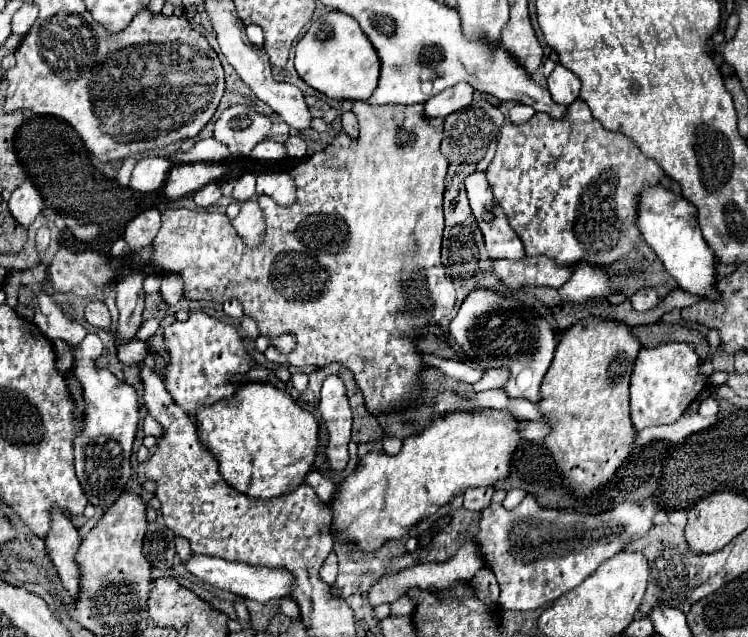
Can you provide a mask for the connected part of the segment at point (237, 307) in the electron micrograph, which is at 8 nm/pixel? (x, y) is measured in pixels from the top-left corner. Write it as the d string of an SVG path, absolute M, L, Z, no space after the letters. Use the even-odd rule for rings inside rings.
M227 300L227 302L223 304L223 312L225 312L233 322L241 322L241 318L243 318L243 308L241 308L241 304L239 304L237 300Z

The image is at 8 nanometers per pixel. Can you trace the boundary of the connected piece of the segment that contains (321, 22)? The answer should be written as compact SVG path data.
M327 12L311 22L311 28L307 34L297 42L295 46L295 70L297 74L315 90L323 92L329 98L337 100L369 100L369 96L377 90L377 80L381 72L381 60L377 56L377 50L369 44L369 38L361 32L361 26L351 16L345 16L343 12Z

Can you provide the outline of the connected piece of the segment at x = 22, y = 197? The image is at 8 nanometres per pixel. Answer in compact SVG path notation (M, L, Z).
M23 182L13 194L11 194L11 200L9 200L9 210L13 214L13 218L23 224L23 226L29 226L37 214L43 210L43 200L37 192L37 188L31 184L31 182Z

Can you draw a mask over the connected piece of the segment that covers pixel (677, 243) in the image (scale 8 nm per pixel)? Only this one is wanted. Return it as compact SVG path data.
M649 188L641 194L639 202L639 228L643 232L645 242L655 250L657 258L663 262L667 272L677 280L677 284L697 296L717 298L719 292L715 288L715 268L713 268L713 250L705 242L699 222L697 208L681 196L659 188Z

